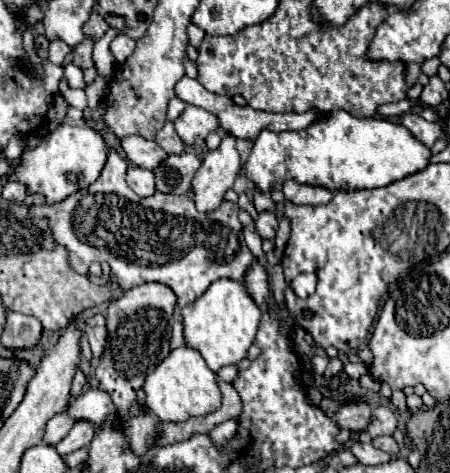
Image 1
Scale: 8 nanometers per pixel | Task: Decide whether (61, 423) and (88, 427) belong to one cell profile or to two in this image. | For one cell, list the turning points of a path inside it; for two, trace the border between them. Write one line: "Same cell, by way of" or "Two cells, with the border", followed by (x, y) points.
Two cells, with the border (55, 446), (68, 435), (68, 432), (74, 427), (75, 421)

